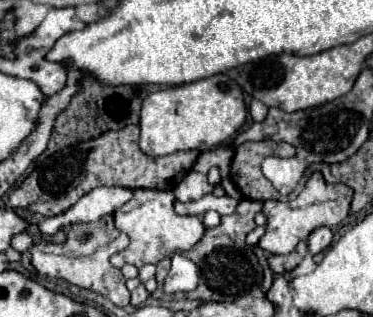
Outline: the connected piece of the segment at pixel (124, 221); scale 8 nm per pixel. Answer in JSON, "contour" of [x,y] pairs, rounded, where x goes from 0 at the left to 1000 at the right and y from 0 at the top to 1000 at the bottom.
{"contour":[[[362,599],[357,625],[335,637],[308,675],[314,726],[346,744],[346,776],[298,814],[308,845],[330,833],[357,833],[367,845],[389,833],[421,833],[426,820],[517,782],[550,732],[550,713],[528,713],[528,681],[480,681],[464,662],[464,606],[458,599]]]}

